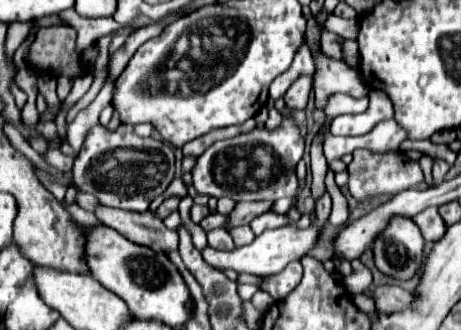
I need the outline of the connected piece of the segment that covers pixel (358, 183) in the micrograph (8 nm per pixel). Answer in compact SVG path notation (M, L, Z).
M357 149L353 161L349 163L349 193L353 199L369 201L381 195L395 195L413 187L419 187L425 181L421 167L409 159L405 153L371 153L369 149Z

